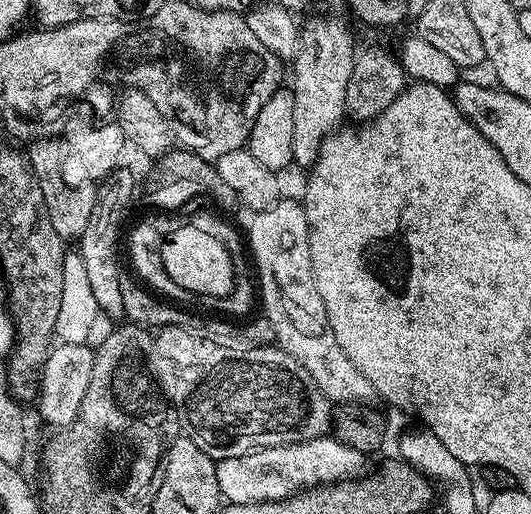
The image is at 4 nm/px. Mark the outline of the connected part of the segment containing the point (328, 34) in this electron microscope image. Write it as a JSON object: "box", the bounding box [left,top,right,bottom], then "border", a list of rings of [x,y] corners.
{"box":[292,20,356,169],"border":[[[310,20],[300,32],[298,55],[292,61],[294,67],[294,133],[292,154],[294,164],[309,169],[320,154],[320,146],[331,132],[343,123],[346,111],[348,78],[352,78],[352,66],[356,55],[354,40],[342,24],[325,24],[322,20]]]}

